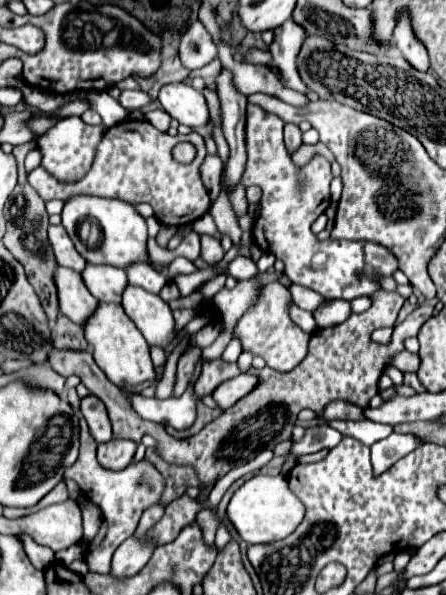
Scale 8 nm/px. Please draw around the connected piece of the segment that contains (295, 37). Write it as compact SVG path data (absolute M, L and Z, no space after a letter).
M288 18L282 26L278 26L274 30L274 40L272 46L268 46L272 50L272 72L278 74L278 78L282 80L282 84L286 88L298 90L302 94L308 94L308 88L302 84L298 70L296 70L296 58L298 52L306 40L306 30L294 22L292 18Z

